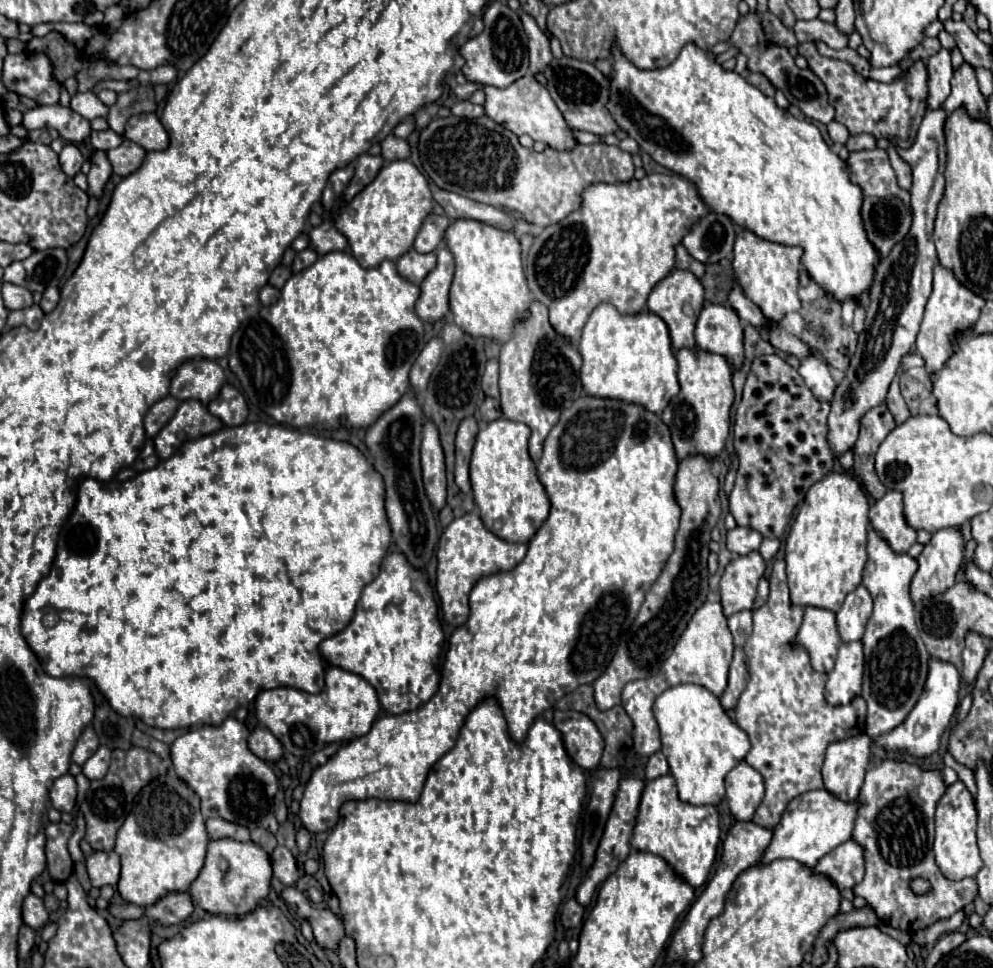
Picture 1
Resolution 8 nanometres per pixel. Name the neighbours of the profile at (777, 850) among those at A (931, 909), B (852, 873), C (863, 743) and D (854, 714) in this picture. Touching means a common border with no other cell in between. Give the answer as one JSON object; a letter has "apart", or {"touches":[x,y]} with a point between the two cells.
{"A":{"touches":[853,821]},"B":{"touches":[830,851]},"C":{"touches":[838,798]},"D":{"touches":[791,800]}}

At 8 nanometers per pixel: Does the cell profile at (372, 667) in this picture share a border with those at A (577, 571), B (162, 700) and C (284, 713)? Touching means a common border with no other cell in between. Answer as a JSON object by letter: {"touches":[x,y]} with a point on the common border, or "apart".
{"A":{"touches":[423,704]},"B":{"touches":[353,614]},"C":{"touches":[364,678]}}

